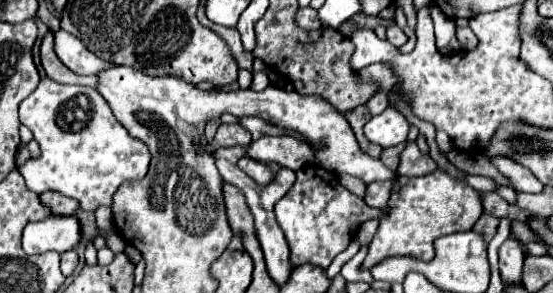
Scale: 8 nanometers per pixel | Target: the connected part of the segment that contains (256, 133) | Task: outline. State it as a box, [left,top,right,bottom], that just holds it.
[239,117,303,141]

